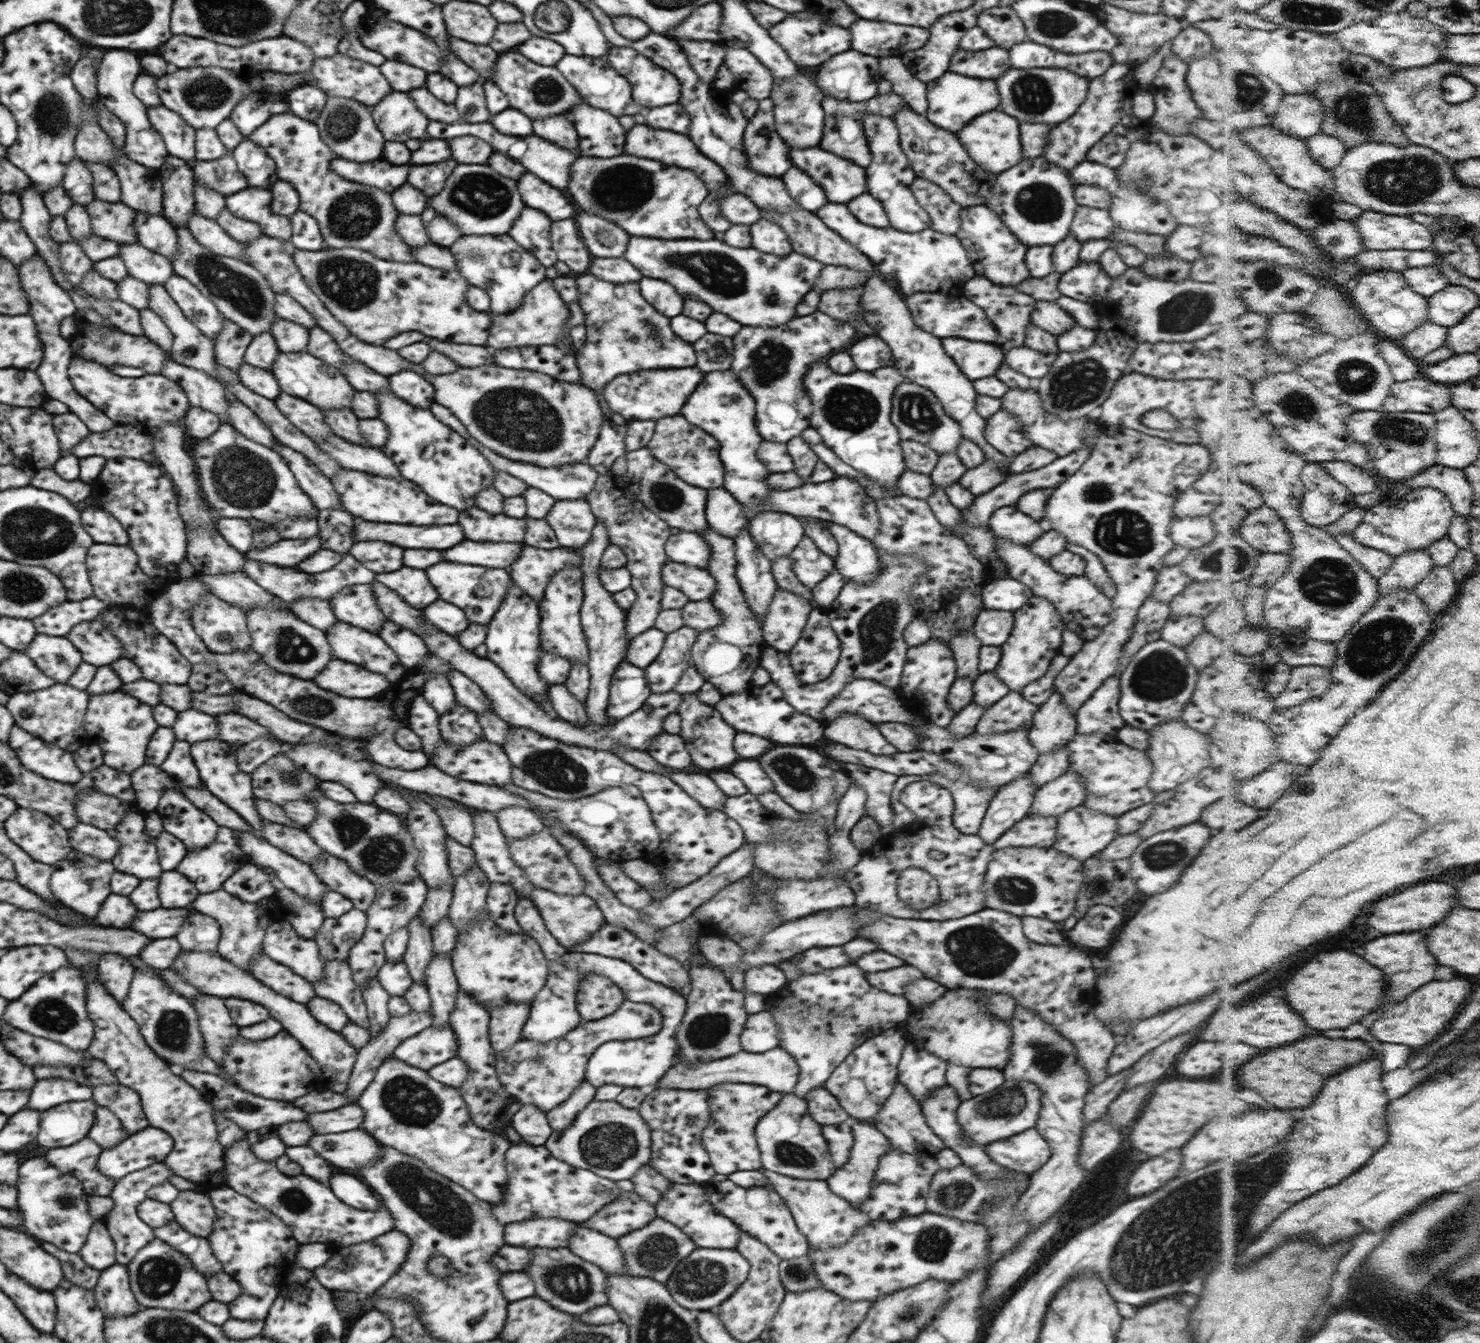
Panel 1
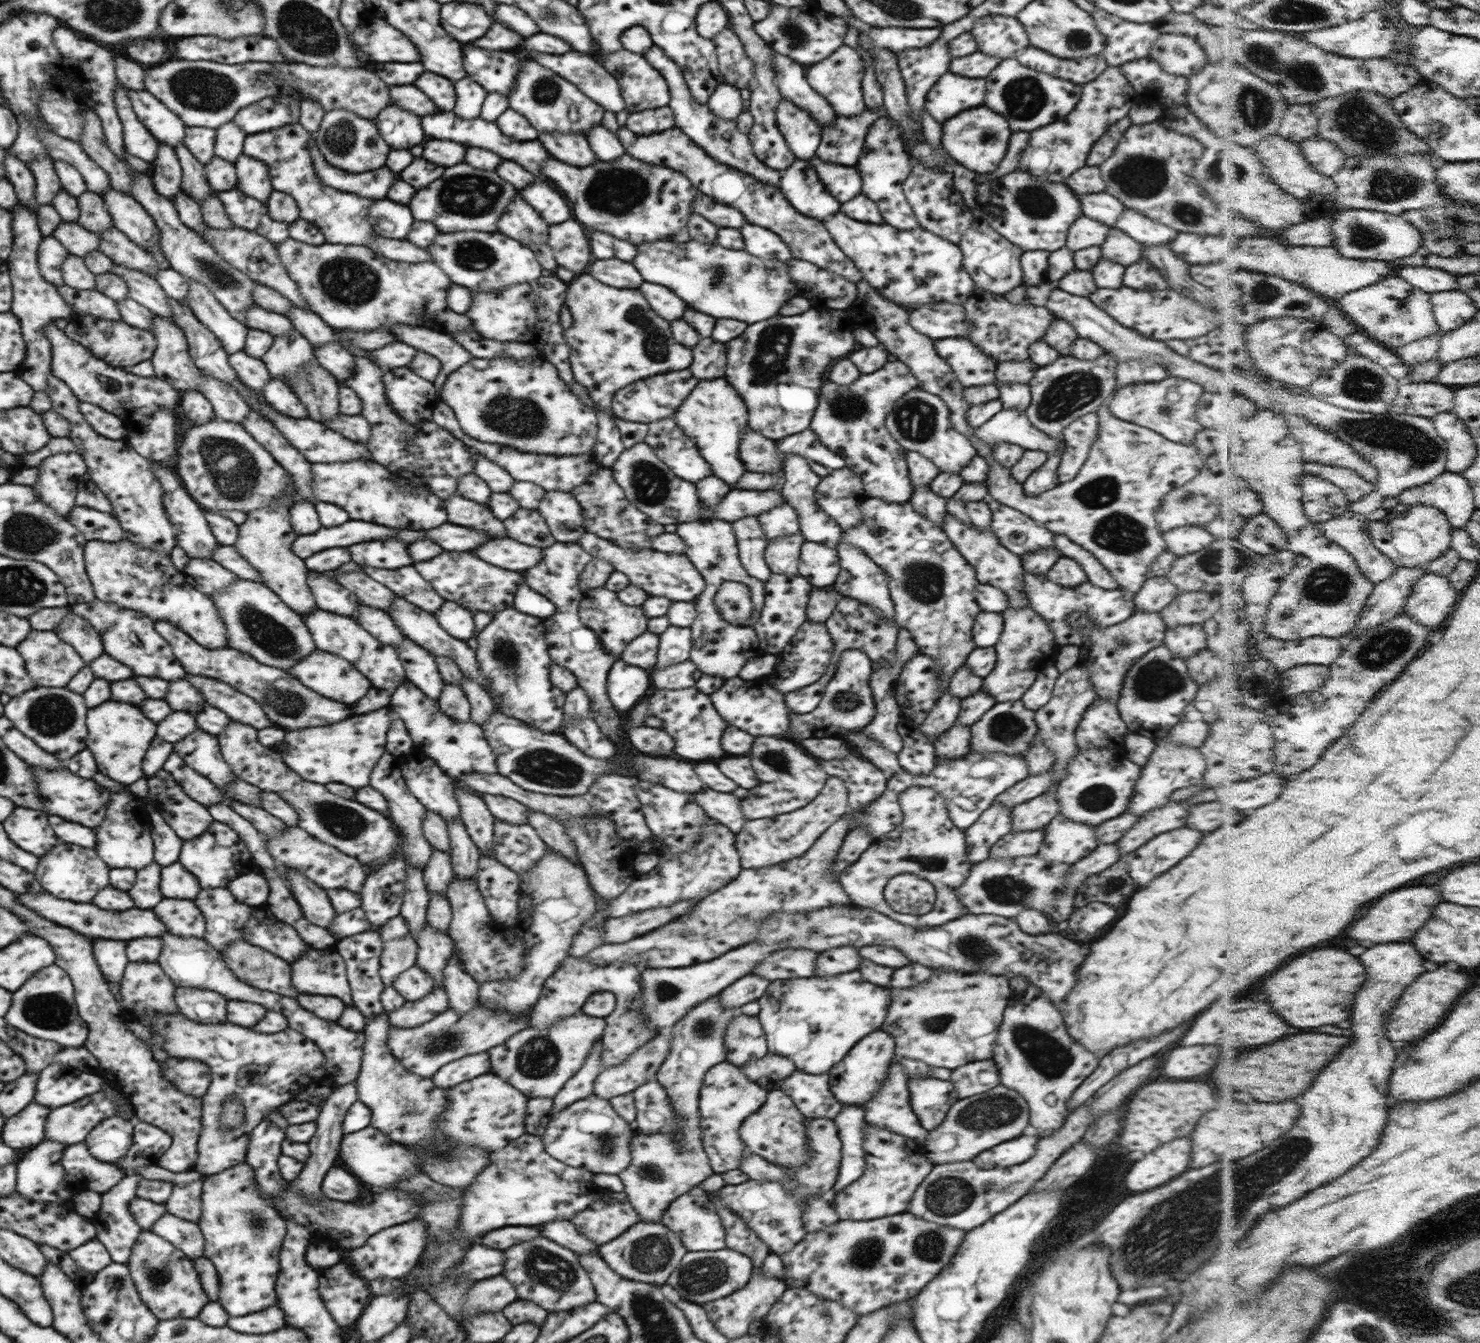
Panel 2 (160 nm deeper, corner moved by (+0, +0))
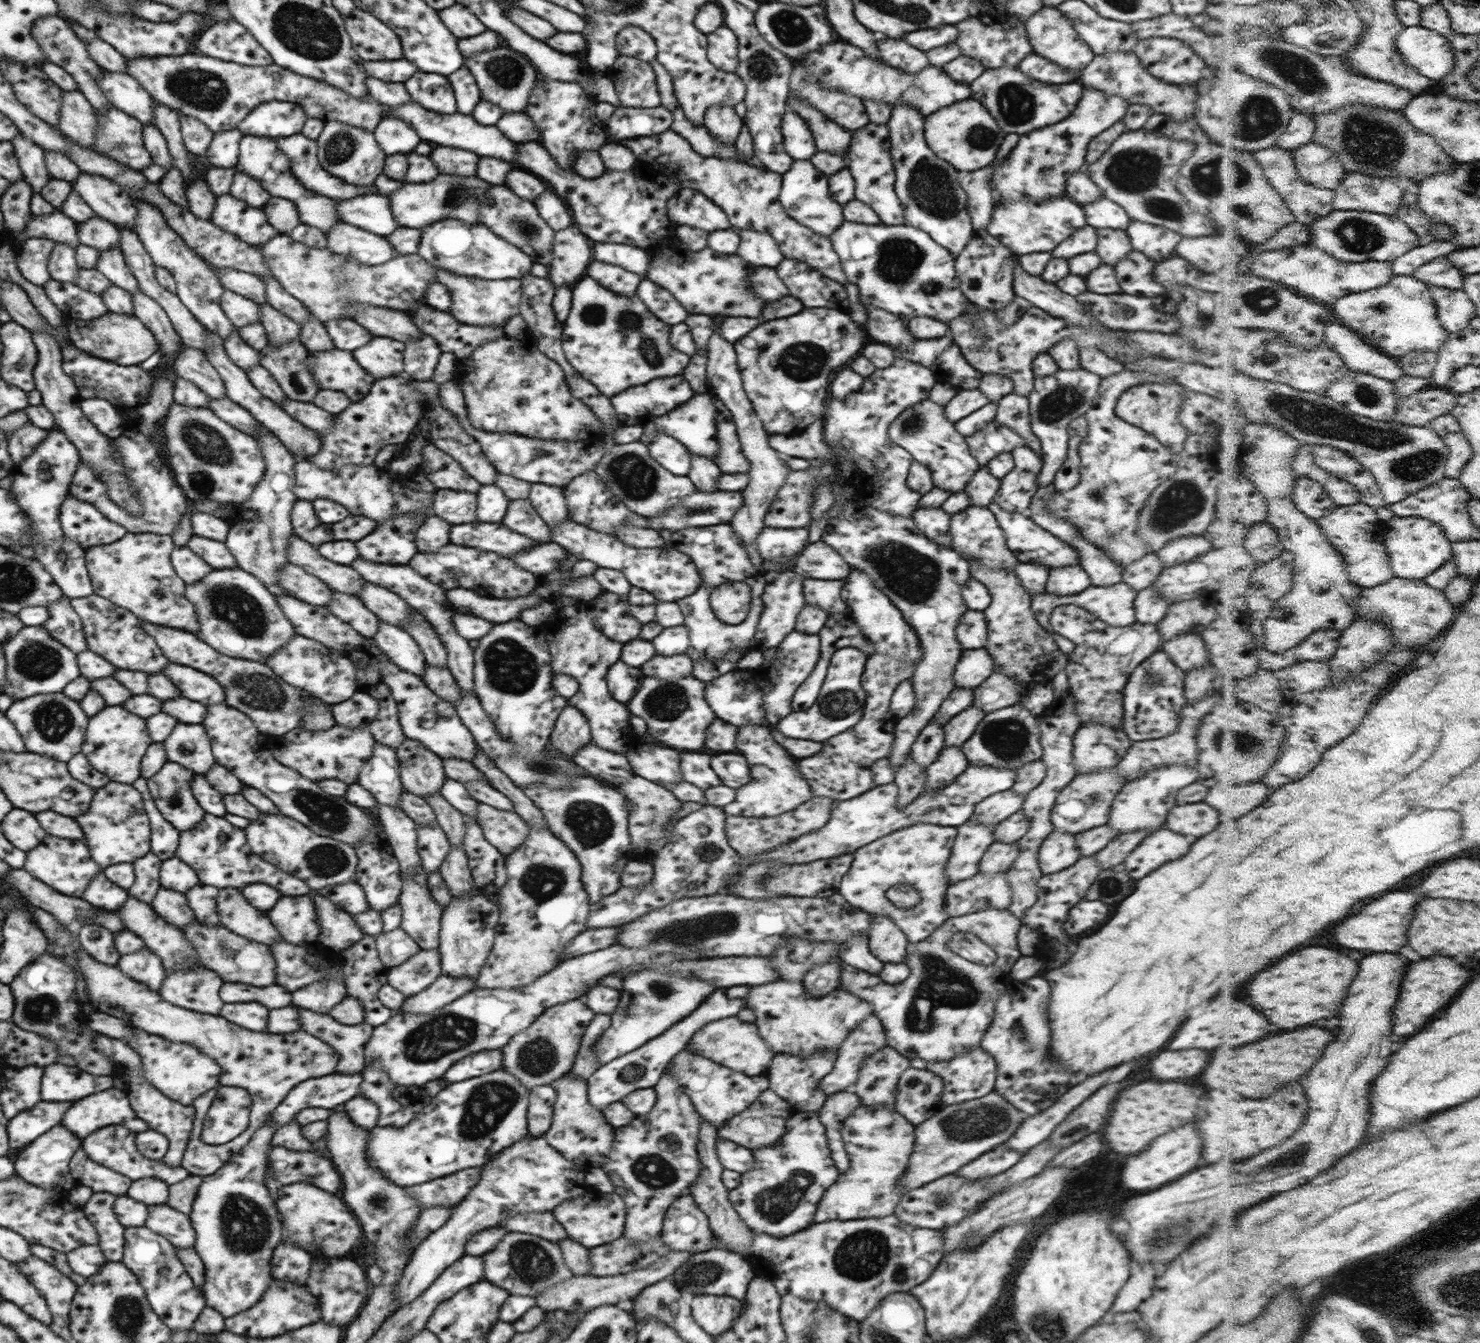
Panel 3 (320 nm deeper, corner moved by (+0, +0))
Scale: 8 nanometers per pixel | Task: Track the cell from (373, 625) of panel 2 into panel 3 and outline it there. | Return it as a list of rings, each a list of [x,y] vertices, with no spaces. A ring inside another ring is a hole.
[[[333,591],[333,600],[327,607],[332,615],[346,622],[362,637],[373,639],[378,634],[380,619],[356,595]]]

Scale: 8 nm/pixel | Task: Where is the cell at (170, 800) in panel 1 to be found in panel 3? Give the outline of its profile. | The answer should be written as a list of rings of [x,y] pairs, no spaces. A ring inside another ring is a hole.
[[[172,761],[147,778],[147,787],[156,808],[179,831],[194,828],[207,813],[194,798],[192,783],[195,773]]]

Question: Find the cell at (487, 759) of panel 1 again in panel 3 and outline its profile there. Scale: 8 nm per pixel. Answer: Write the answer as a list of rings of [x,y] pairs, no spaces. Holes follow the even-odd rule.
[[[386,662],[381,672],[382,682],[392,692],[393,700],[398,709],[399,723],[403,733],[409,739],[414,739],[423,744],[433,754],[442,760],[458,758],[472,762],[478,746],[472,733],[457,715],[456,709],[440,699],[432,690],[425,686],[423,680],[415,674],[400,670],[396,664]]]

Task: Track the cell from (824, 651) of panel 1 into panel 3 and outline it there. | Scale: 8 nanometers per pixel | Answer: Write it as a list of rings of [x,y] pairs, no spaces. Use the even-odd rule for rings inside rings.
[[[798,631],[788,634],[780,645],[763,653],[762,666],[750,670],[751,681],[760,688],[766,720],[778,722],[792,712],[792,698],[796,690],[806,681],[812,669],[820,660],[820,637]]]

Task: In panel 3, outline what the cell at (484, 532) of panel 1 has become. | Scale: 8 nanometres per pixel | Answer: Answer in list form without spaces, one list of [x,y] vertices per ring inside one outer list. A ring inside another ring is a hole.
[[[437,489],[432,507],[434,515],[451,525],[471,523],[476,521],[477,496],[468,491]]]

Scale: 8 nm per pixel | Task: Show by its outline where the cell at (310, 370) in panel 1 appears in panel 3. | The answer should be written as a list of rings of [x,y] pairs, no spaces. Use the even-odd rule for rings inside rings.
[[[259,304],[259,320],[265,328],[269,344],[273,347],[279,347],[294,339],[299,340],[301,324],[294,322],[270,304]]]

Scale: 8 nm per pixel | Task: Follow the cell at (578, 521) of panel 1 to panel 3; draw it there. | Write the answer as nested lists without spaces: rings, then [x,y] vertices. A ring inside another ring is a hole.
[[[531,483],[527,499],[537,510],[540,518],[552,529],[570,519],[563,487]]]

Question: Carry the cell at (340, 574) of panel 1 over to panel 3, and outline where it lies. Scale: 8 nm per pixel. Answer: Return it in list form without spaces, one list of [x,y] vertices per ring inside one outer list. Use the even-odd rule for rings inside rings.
[[[193,534],[186,546],[214,569],[238,567],[234,555],[223,542]]]

